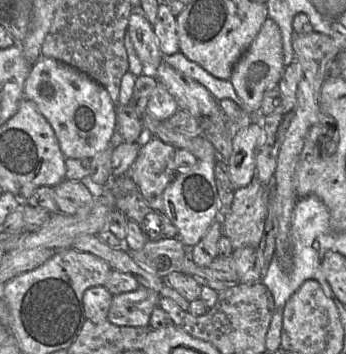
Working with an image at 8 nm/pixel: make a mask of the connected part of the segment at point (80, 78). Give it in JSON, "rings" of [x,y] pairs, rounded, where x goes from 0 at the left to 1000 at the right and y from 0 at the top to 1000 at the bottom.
{"rings":[[[118,161],[90,186],[69,274],[98,288],[145,347],[191,446],[263,449],[318,415],[338,353],[335,294],[312,257],[249,209],[162,167]]]}

